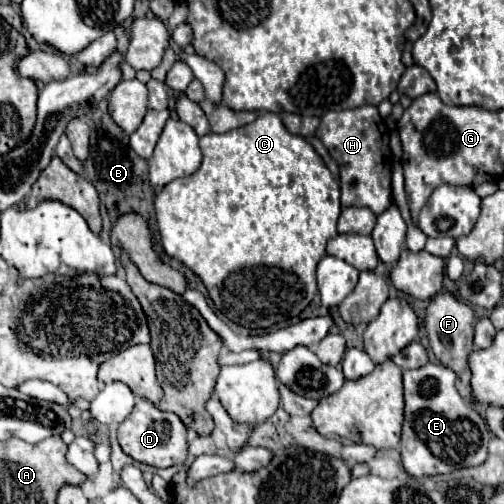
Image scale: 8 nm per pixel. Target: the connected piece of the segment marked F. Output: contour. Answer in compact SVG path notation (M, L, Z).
M451 292L445 294L437 294L431 298L431 304L427 306L427 316L425 316L425 328L427 328L427 336L429 336L429 344L431 350L435 354L435 358L451 368L457 374L457 390L465 400L471 400L471 386L469 386L469 378L471 378L471 370L467 366L467 354L473 350L473 308L463 302L461 298L457 298Z

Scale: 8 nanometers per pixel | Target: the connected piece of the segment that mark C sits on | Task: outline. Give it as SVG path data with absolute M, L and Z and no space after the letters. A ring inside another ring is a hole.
M273 112L261 114L255 122L235 128L225 134L205 134L199 142L201 152L203 152L203 164L201 168L185 178L177 178L169 182L155 198L155 212L157 212L157 226L161 232L161 246L165 254L169 254L175 260L181 260L187 268L191 268L201 282L205 284L215 308L229 318L231 322L243 326L243 328L271 328L275 324L285 324L295 320L313 300L317 294L317 280L315 280L315 268L317 262L325 256L325 244L329 238L335 238L337 234L337 220L341 214L341 204L339 204L339 182L333 178L333 174L327 170L323 164L321 156L313 150L313 146L299 136L293 136L287 132L283 126L281 118Z

